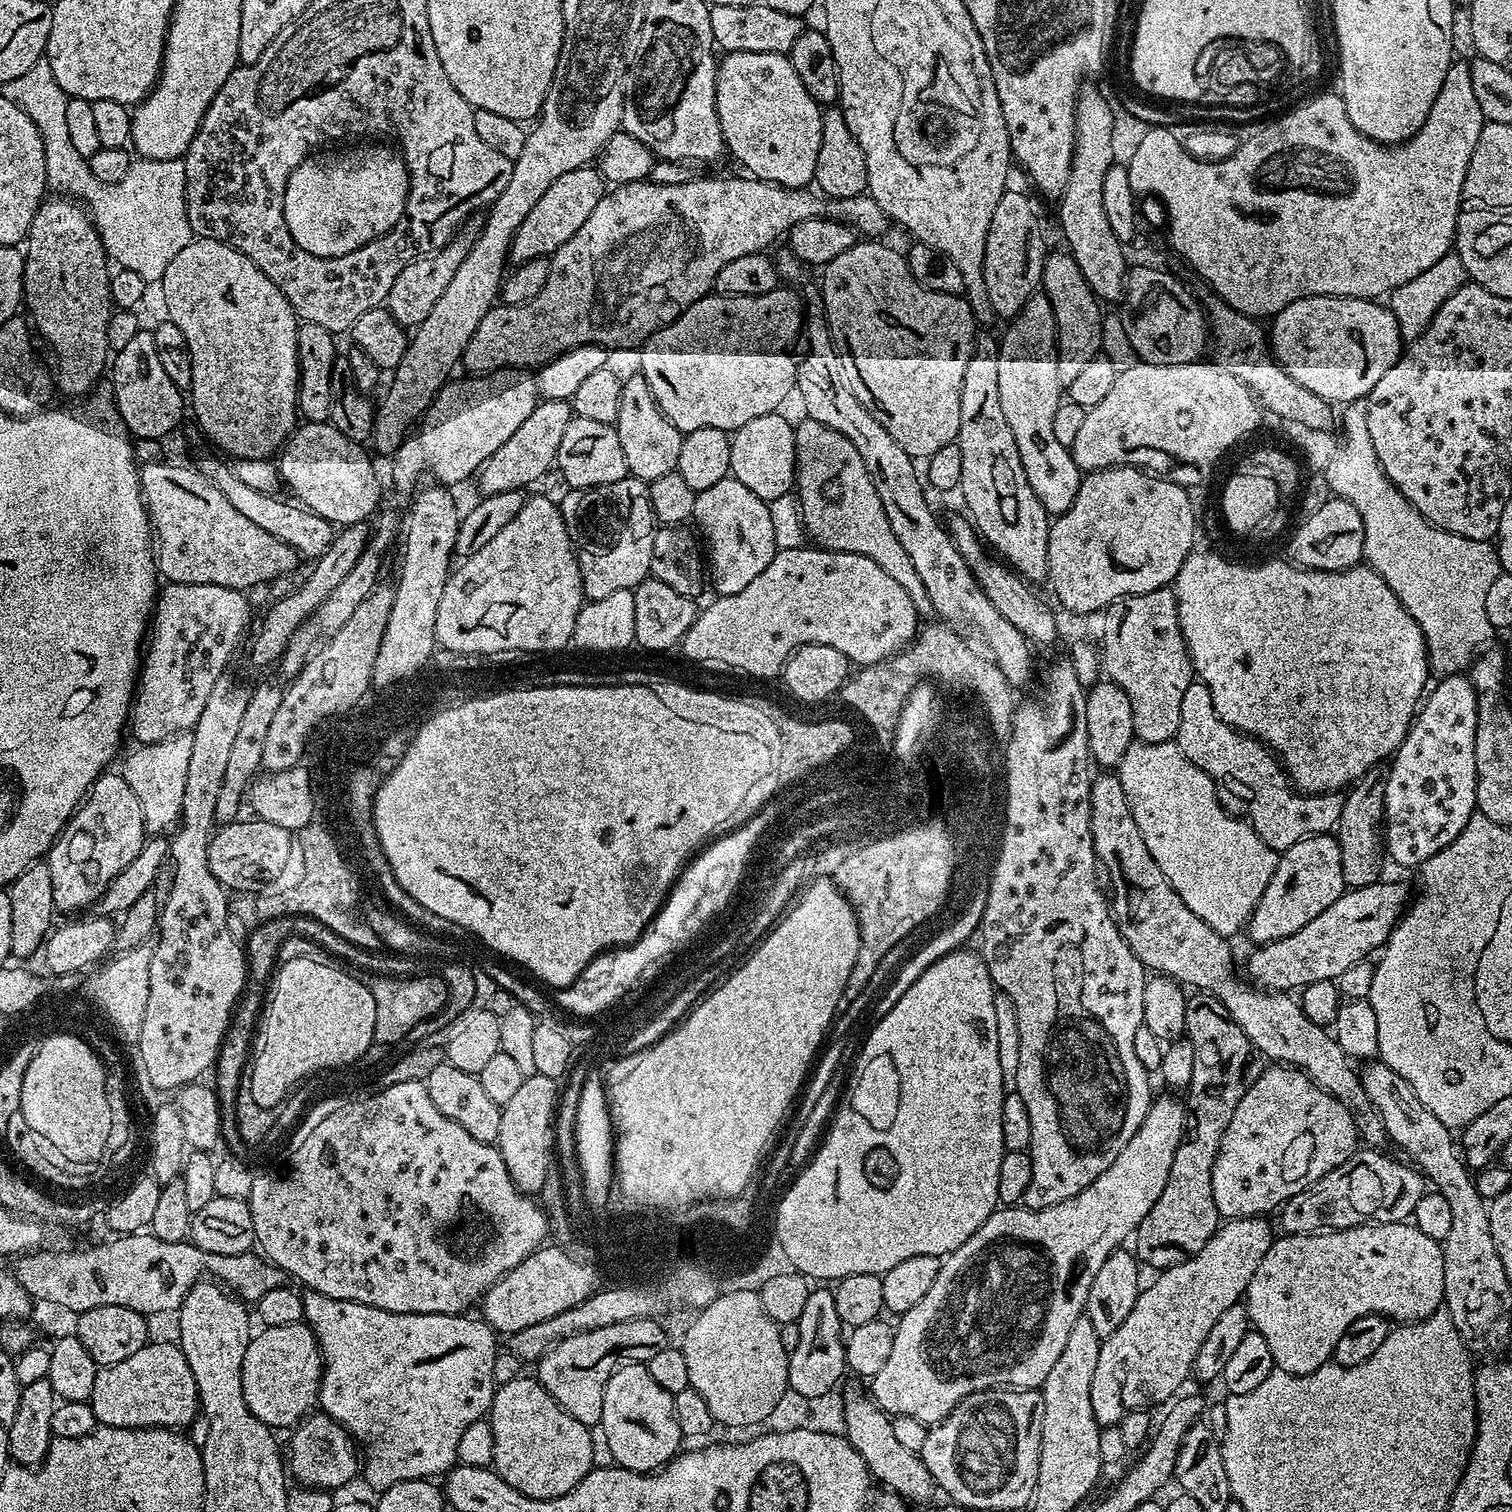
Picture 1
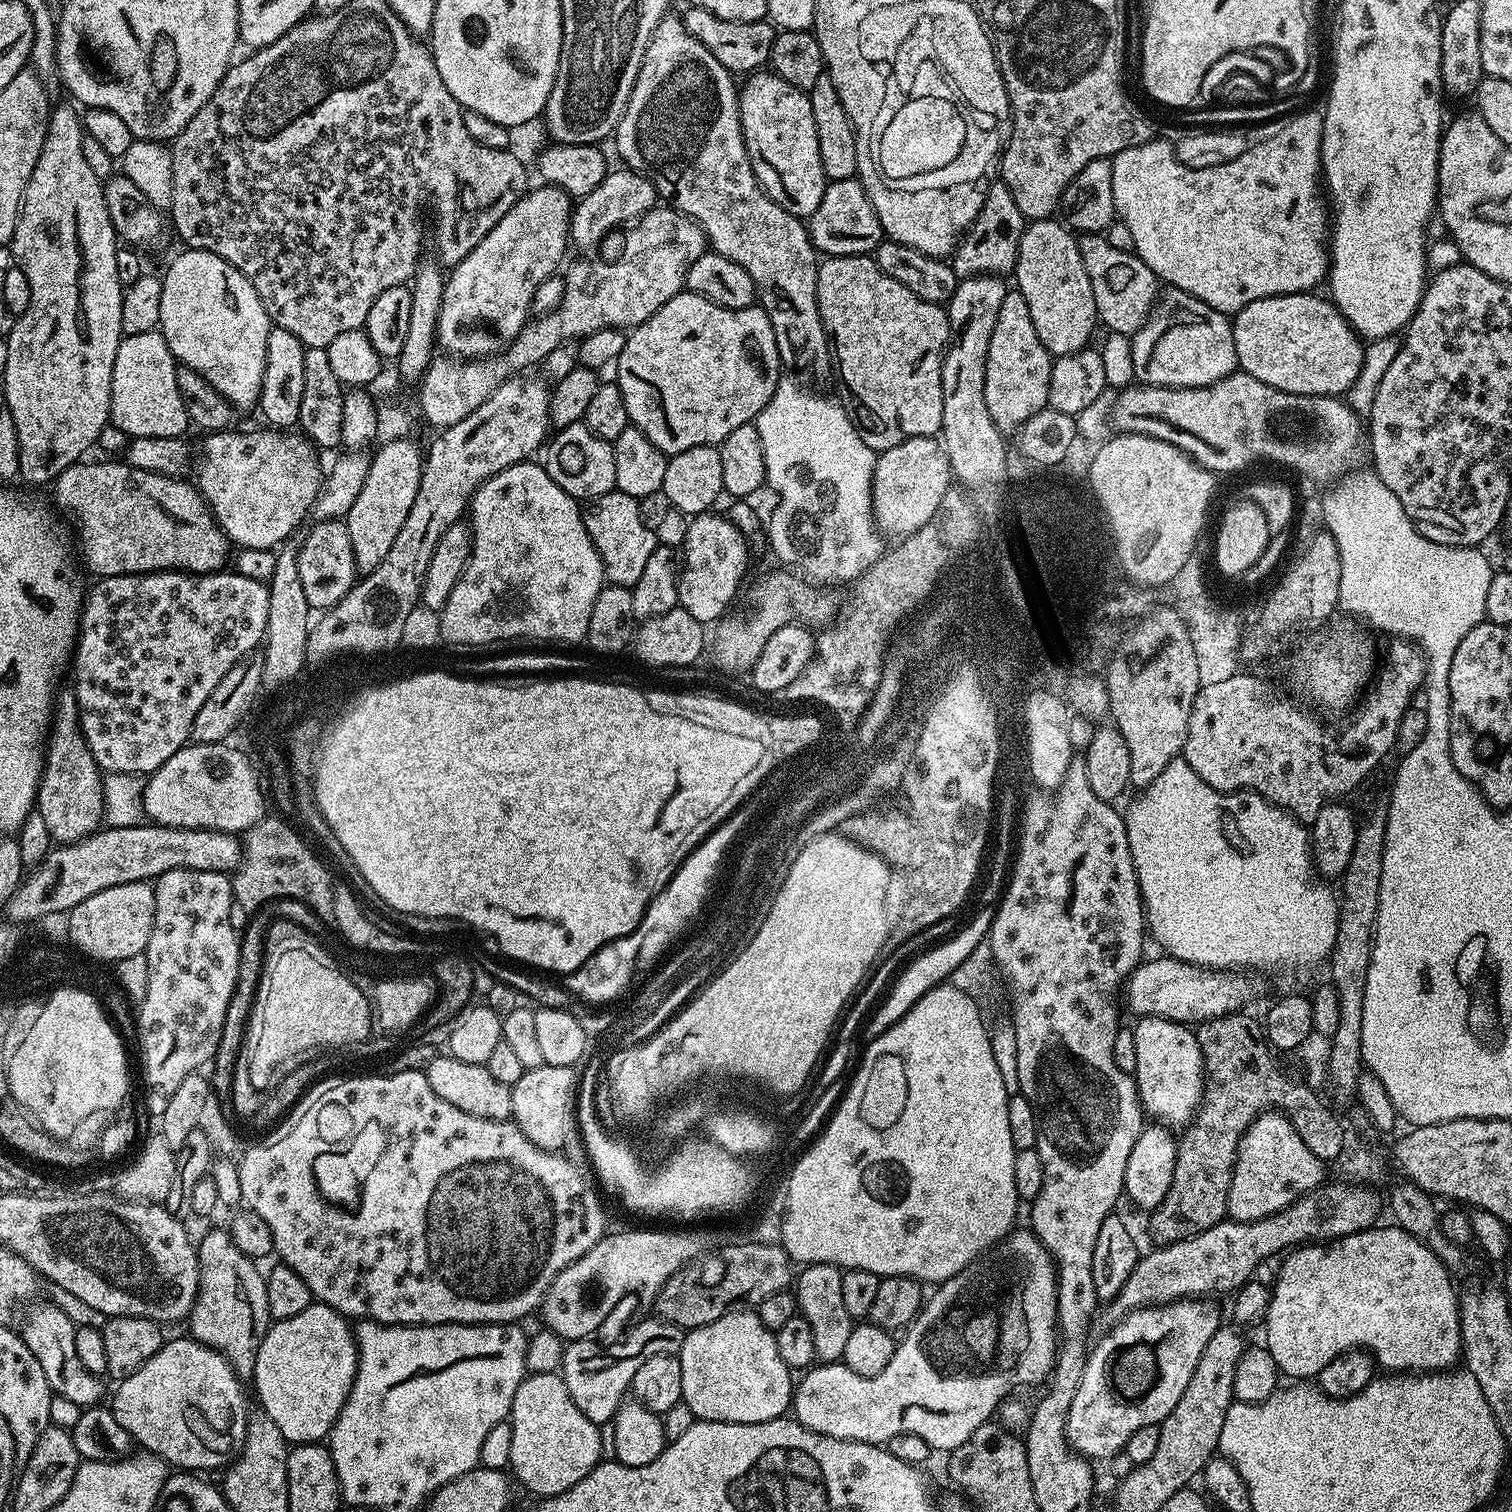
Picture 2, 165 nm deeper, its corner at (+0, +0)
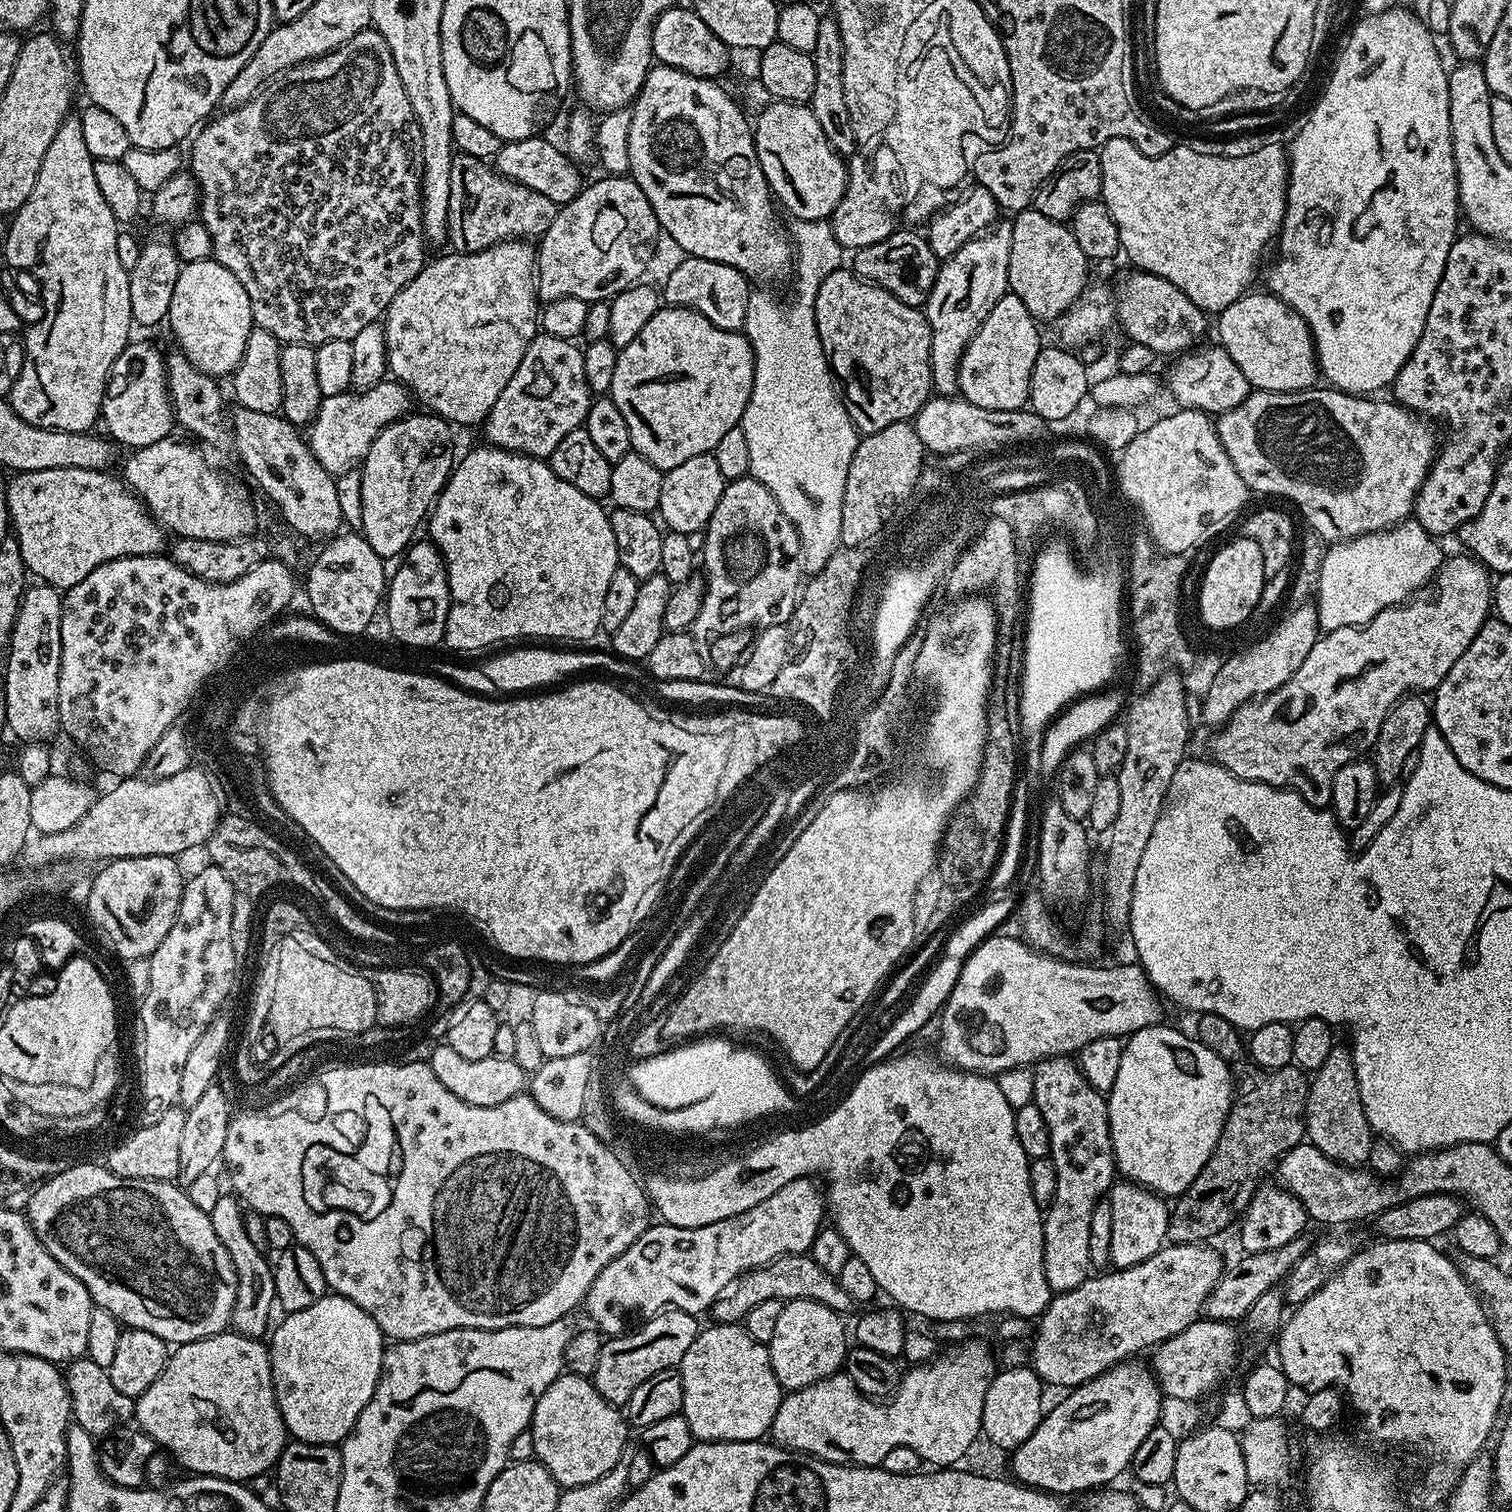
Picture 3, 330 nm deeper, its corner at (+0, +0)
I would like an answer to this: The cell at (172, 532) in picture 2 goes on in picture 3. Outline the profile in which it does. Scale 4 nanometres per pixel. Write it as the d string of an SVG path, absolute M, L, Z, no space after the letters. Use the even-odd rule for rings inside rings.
M34 470L13 475L8 484L8 519L22 550L24 564L37 581L57 590L78 586L90 570L127 556L155 556L163 553L165 529L154 519L143 500L119 475L98 470Z

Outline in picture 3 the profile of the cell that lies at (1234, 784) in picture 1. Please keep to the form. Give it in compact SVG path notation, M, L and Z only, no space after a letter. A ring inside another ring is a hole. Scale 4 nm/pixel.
M1468 554L1463 555L1449 555L1440 565L1431 583L1421 588L1404 603L1382 610L1374 619L1367 620L1365 624L1336 628L1330 633L1321 635L1320 639L1314 642L1314 650L1310 650L1310 654L1306 654L1306 662L1302 662L1302 666L1292 675L1290 682L1278 686L1278 690L1274 690L1268 696L1261 696L1259 700L1252 700L1249 704L1242 705L1227 722L1215 729L1216 737L1212 740L1211 759L1226 770L1230 770L1230 774L1234 774L1238 778L1259 784L1269 784L1275 788L1291 788L1316 808L1327 809L1332 802L1334 774L1338 774L1338 770L1351 760L1359 760L1375 749L1378 730L1382 730L1382 718L1386 718L1386 714L1403 696L1428 694L1435 690L1442 682L1442 678L1446 678L1446 674L1450 674L1454 662L1458 662L1458 658L1462 658L1462 654L1466 654L1466 646L1470 646L1470 642L1474 642L1478 630L1482 630L1489 623L1490 613L1493 611L1493 577L1490 575L1489 569L1485 568L1479 560Z

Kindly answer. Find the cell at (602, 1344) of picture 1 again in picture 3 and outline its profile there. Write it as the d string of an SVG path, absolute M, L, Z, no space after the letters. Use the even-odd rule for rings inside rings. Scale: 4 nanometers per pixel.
M661 1310L649 1315L648 1320L637 1332L631 1330L605 1339L598 1356L598 1366L591 1376L592 1384L606 1398L606 1402L617 1406L627 1405L630 1394L646 1382L646 1378L658 1374L658 1370L675 1368L684 1361L686 1350L694 1346L694 1338L702 1331L697 1317L691 1312Z

